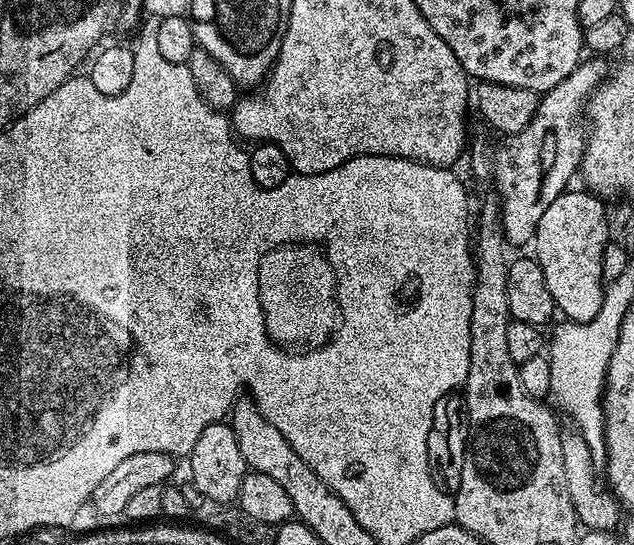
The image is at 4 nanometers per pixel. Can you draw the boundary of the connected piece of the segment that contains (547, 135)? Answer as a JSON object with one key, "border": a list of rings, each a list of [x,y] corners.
{"border":[[[591,55],[586,59],[579,62],[579,66],[574,69],[571,74],[569,74],[569,79],[561,79],[561,83],[557,83],[557,87],[553,87],[545,94],[542,94],[539,98],[539,106],[537,111],[533,115],[533,119],[527,124],[524,129],[519,133],[512,133],[506,138],[507,141],[504,143],[500,149],[496,148],[493,153],[493,182],[495,181],[495,189],[499,194],[497,194],[497,200],[499,203],[499,211],[503,214],[503,233],[511,241],[512,245],[516,247],[522,247],[523,244],[534,242],[535,232],[537,231],[537,223],[541,223],[541,215],[545,215],[545,207],[549,207],[549,203],[553,203],[553,199],[557,199],[557,195],[568,192],[569,186],[567,185],[571,181],[571,176],[578,174],[581,169],[581,162],[583,159],[583,152],[587,146],[587,135],[589,132],[588,126],[585,124],[585,106],[592,93],[599,88],[602,81],[607,80],[609,76],[609,68],[602,56]]]}

